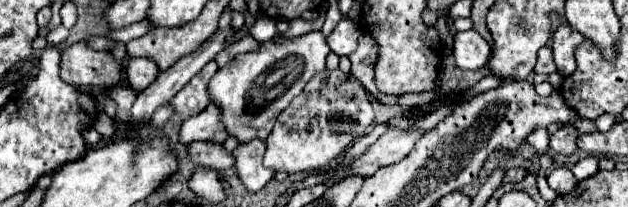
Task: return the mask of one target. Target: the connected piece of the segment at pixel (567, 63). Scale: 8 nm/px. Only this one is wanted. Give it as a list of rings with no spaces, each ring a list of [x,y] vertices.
[[[560,25],[552,37],[552,51],[554,51],[554,63],[558,67],[558,73],[562,77],[568,77],[576,71],[576,47],[584,41],[580,33],[574,33],[570,25]]]

